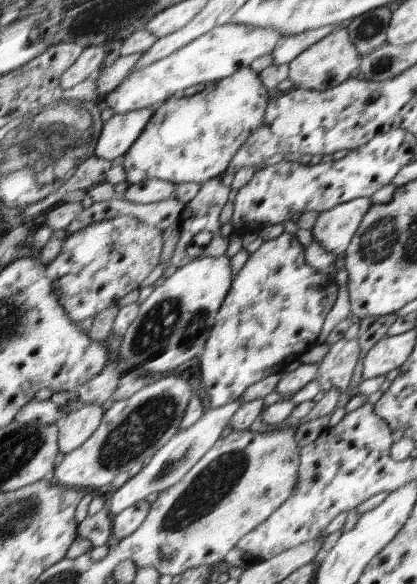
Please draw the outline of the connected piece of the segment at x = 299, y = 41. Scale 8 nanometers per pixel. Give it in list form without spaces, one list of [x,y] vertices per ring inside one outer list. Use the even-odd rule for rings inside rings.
[[[338,23],[329,24],[326,27],[301,32],[299,35],[286,35],[282,42],[279,43],[279,46],[275,47],[275,51],[271,52],[273,54],[272,64],[290,63],[291,60],[294,60],[294,57],[341,26]]]

